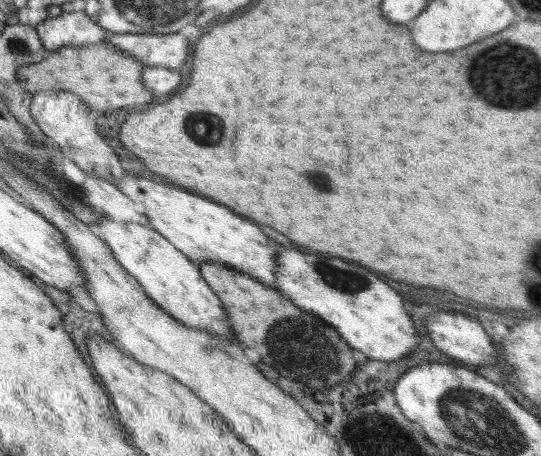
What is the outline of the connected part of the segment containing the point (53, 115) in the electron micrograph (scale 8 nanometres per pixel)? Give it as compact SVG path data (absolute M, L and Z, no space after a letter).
M69 91L37 92L32 97L30 111L36 125L56 141L63 155L74 161L86 174L96 175L114 186L123 178L126 171L122 169L116 152L104 141L100 131L96 131L98 125L94 119L90 119L90 113L96 112L81 97Z

